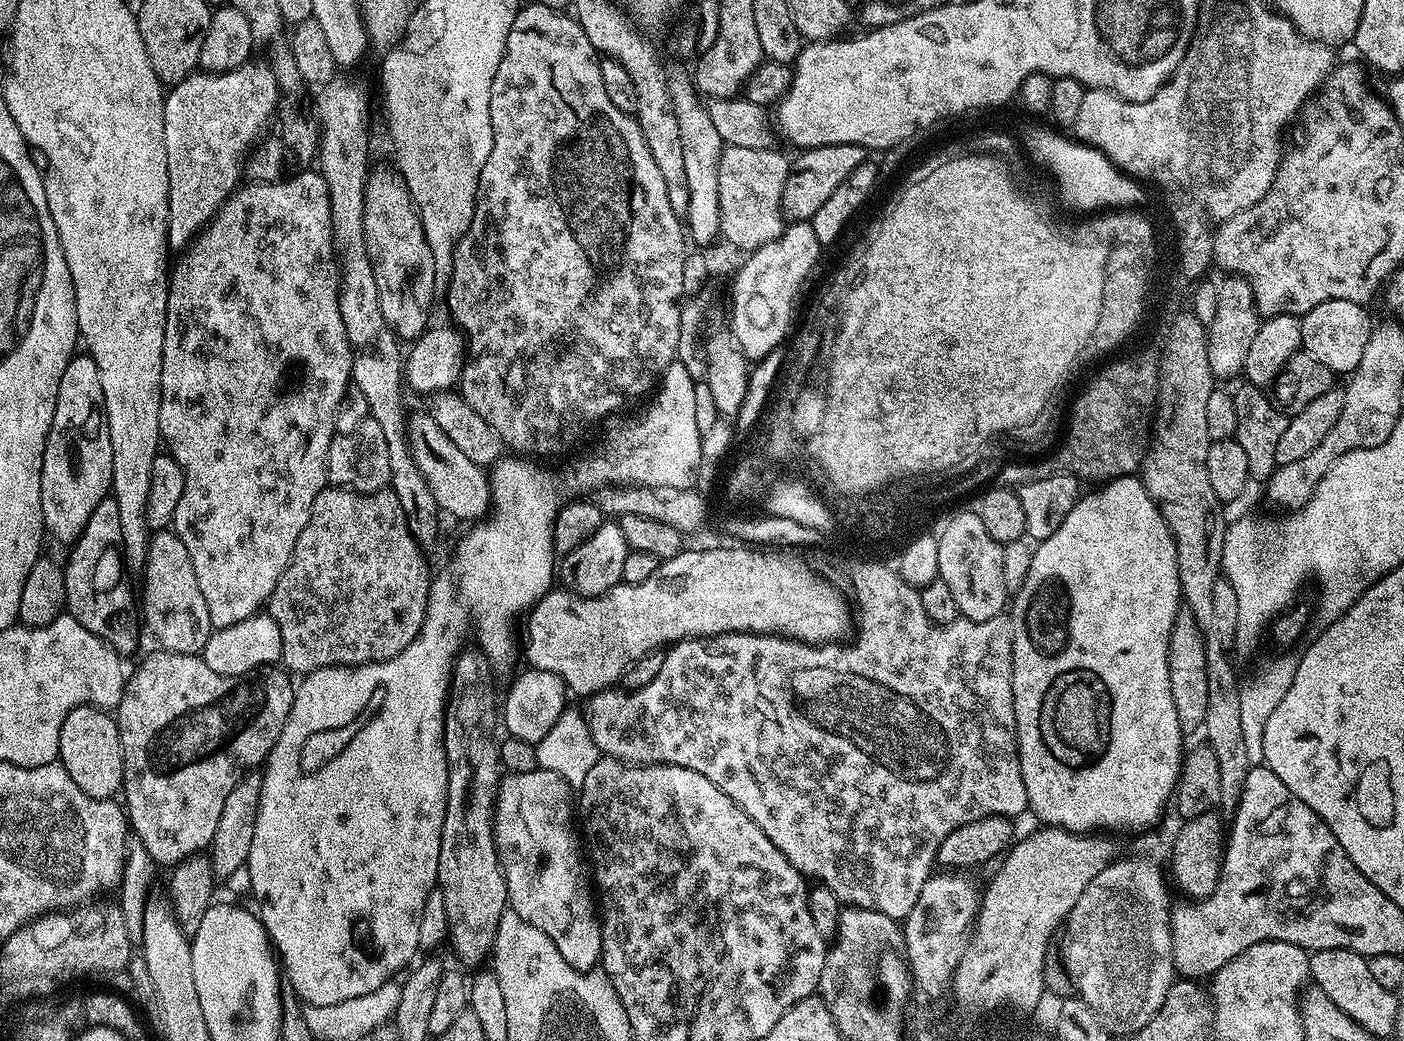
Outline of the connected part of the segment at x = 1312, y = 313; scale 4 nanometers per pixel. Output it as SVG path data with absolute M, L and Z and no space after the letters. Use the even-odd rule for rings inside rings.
M1323 300L1318 306L1305 312L1302 326L1302 348L1309 352L1322 366L1330 366L1334 374L1350 374L1362 362L1362 353L1366 350L1366 342L1370 342L1370 334L1374 320L1368 317L1369 309L1358 302L1349 300Z

